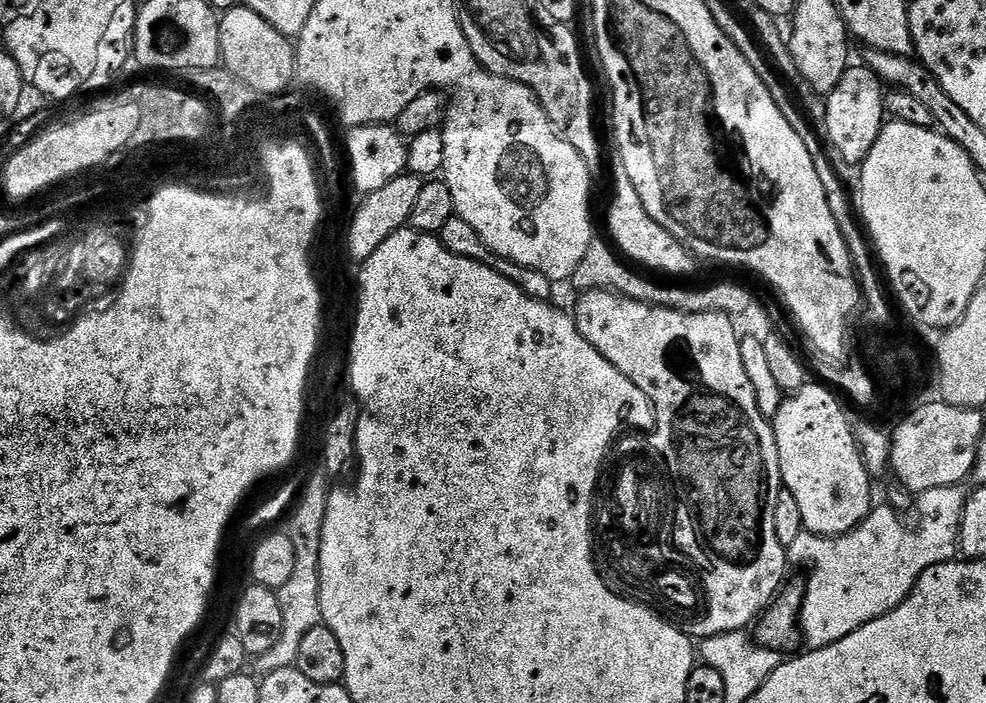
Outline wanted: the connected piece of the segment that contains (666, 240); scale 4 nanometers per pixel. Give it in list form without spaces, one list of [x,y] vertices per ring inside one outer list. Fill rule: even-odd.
[[[619,158],[613,159],[612,164],[612,201],[608,204],[608,232],[612,235],[611,243],[625,261],[641,269],[649,268],[644,269],[649,273],[692,276],[696,272],[697,257],[683,244],[679,244],[665,228],[660,228],[658,222],[650,218],[650,214],[646,214],[646,206],[642,206],[642,198],[638,198],[638,190],[634,190],[634,182],[630,182],[630,174],[626,174],[626,166]]]

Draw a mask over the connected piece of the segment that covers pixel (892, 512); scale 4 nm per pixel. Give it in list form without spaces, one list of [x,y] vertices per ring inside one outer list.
[[[942,486],[938,490],[926,490],[914,500],[914,513],[920,521],[911,528],[901,513],[891,506],[873,507],[867,519],[853,532],[845,536],[816,536],[812,532],[798,534],[794,546],[788,548],[788,559],[793,565],[812,564],[812,573],[806,576],[804,605],[800,611],[802,640],[809,649],[825,648],[862,626],[892,612],[915,588],[918,578],[930,566],[946,564],[957,559],[960,546],[962,514],[968,501],[968,492],[960,486]]]

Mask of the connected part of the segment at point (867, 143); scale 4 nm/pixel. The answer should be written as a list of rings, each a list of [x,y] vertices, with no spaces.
[[[851,65],[840,79],[839,86],[827,97],[826,132],[831,144],[848,164],[859,166],[874,146],[886,122],[884,86],[867,68]]]

